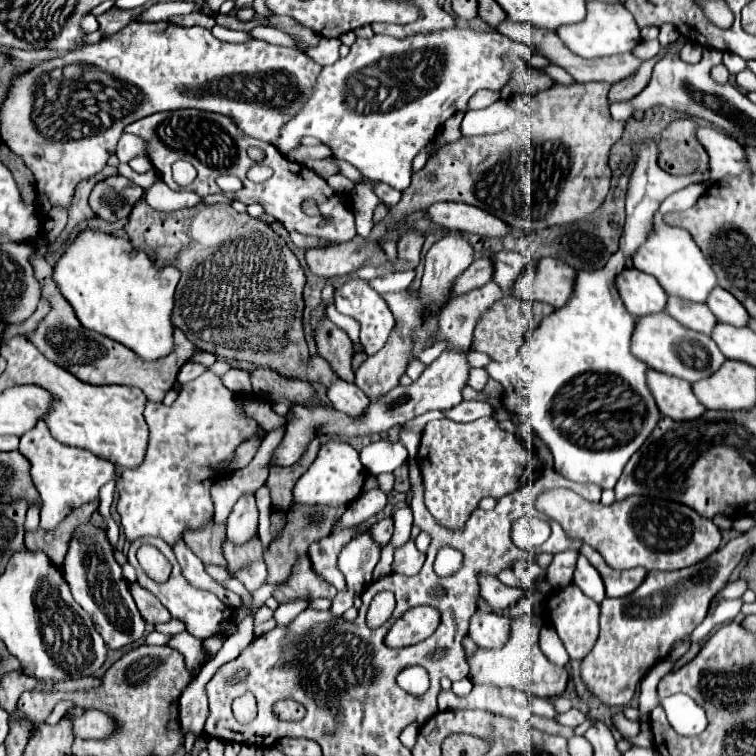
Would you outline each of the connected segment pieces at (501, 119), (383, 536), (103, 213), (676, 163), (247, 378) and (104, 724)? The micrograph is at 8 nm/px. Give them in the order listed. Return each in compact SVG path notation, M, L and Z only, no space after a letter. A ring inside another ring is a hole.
M497 100L495 104L483 108L483 110L467 112L459 130L461 130L461 136L493 134L493 132L499 132L505 126L509 126L513 118L515 118L515 112L503 100Z
M383 518L383 520L379 520L375 526L371 526L371 532L373 532L375 540L377 540L381 546L385 546L385 544L391 540L391 536L393 536L393 518Z
M107 176L93 186L89 206L97 218L105 222L117 222L131 214L141 196L143 188L135 186L125 176Z
M693 118L673 120L659 138L659 164L669 174L695 174L709 168L709 154L697 138L699 124Z
M235 366L231 368L225 376L221 376L223 384L233 390L233 392L239 392L239 394L251 394L251 374L247 368L241 368L241 366Z
M85 710L83 718L75 720L73 732L77 738L85 740L105 740L117 732L117 722L99 710Z

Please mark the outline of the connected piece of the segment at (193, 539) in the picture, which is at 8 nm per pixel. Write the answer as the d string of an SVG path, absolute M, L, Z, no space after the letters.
M211 524L201 532L189 532L189 536L185 536L185 544L203 564L215 564L227 568L225 566L227 560L221 550L223 540L225 540L225 526L217 524Z

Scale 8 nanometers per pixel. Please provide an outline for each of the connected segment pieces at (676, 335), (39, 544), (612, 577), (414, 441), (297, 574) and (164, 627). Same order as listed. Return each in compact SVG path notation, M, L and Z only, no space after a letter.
M665 312L661 316L643 316L637 322L637 328L633 332L633 354L639 360L643 360L649 368L683 378L691 384L697 380L709 378L725 362L725 356L709 336L701 336L681 326L677 320L673 320Z
M85 504L85 508L79 508L77 512L73 512L73 516L69 516L69 520L65 520L65 524L61 524L61 528L55 528L53 532L27 532L25 534L25 546L31 552L45 552L47 558L61 568L65 562L65 554L69 550L69 540L73 536L73 530L77 530L81 524L85 524L85 520L89 520L89 516L97 510L97 504Z
M583 546L581 554L587 556L587 560L599 570L605 588L607 588L607 596L625 596L629 592L633 592L633 588L637 588L637 584L641 584L641 580L645 578L645 568L629 568L629 570L615 570L609 568L605 564L605 560L601 558L601 554L597 550L593 550L591 546Z
M401 428L401 432L399 432L399 440L407 446L407 450L409 450L409 456L411 456L411 458L415 458L415 456L417 456L419 438L421 438L421 436L417 436L415 432L407 432L407 430L403 430L403 428Z
M303 556L293 568L293 574L289 576L287 584L281 586L273 598L279 604L293 602L293 600L315 600L315 598L329 598L333 600L337 596L337 588L331 586L329 582L321 580L311 568L309 568L309 558Z
M171 618L165 624L157 624L155 630L163 632L163 634L177 634L177 632L183 632L185 630L185 622L181 622L179 618Z

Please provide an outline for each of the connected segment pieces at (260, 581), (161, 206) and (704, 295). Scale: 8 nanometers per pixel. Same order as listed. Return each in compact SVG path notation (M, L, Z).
M265 562L251 564L249 568L245 568L245 572L237 572L237 578L239 578L249 590L259 590L261 586L265 586L267 566L265 566Z
M159 178L149 190L145 190L145 202L153 210L163 210L163 212L175 212L177 210L177 192L167 188L167 184Z
M657 212L657 228L651 232L649 240L633 254L633 266L645 274L651 274L659 284L677 298L691 302L705 302L713 288L717 288L717 276L699 246L693 242L689 232L663 224L663 216Z

